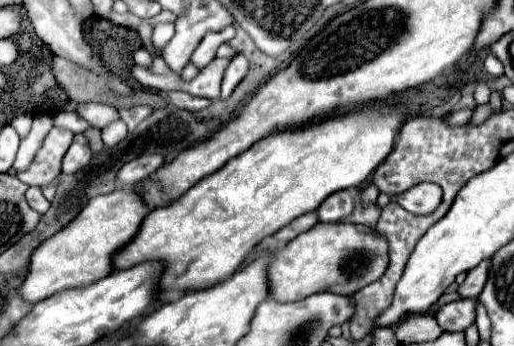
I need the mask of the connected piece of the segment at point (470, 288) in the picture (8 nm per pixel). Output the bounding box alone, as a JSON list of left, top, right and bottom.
[459,259,489,297]

